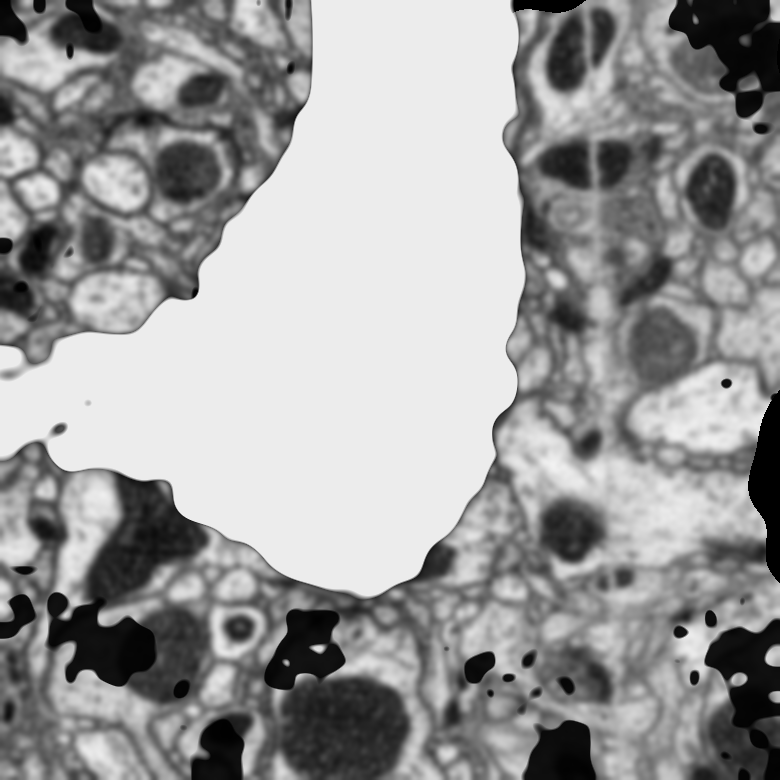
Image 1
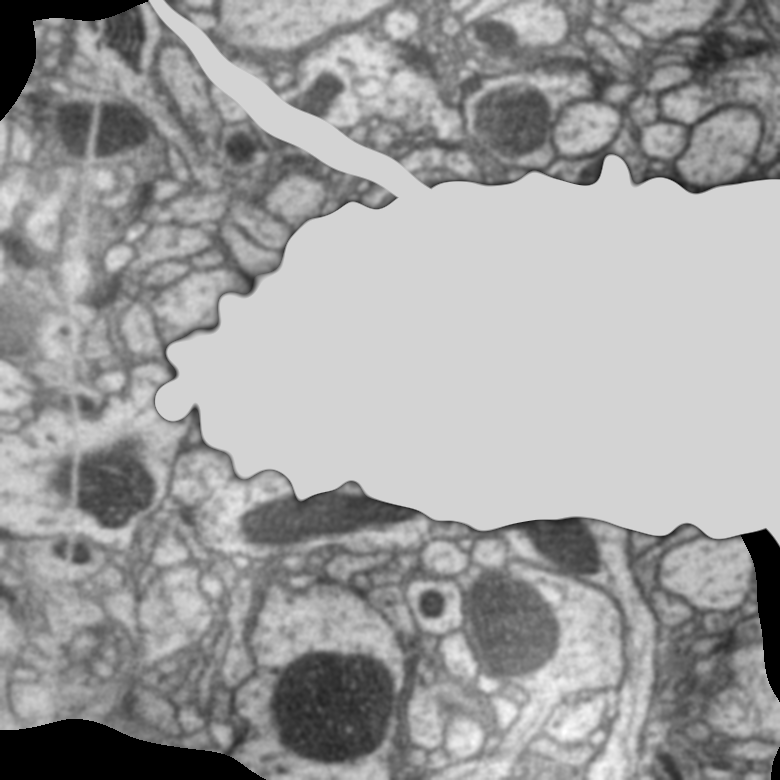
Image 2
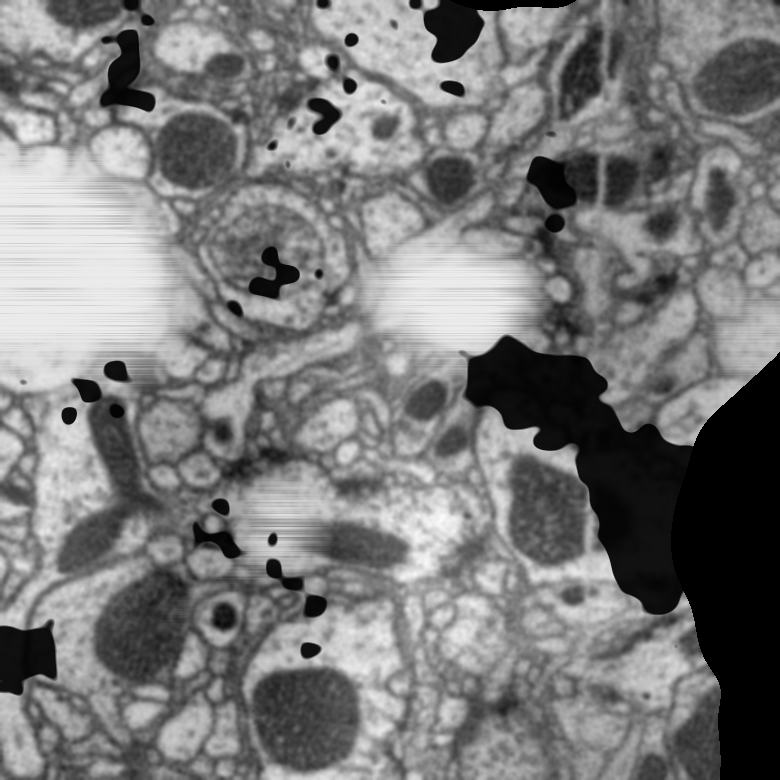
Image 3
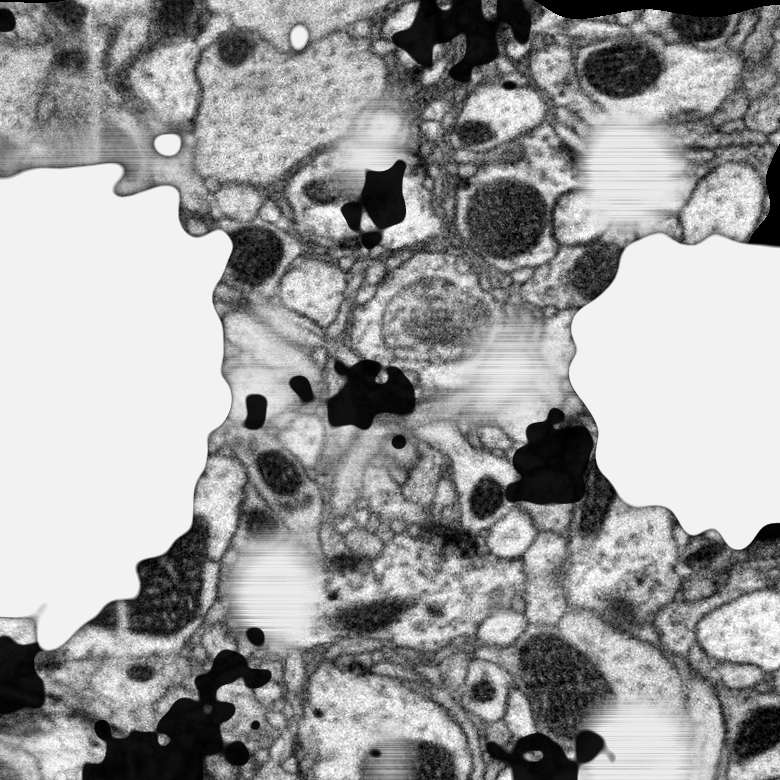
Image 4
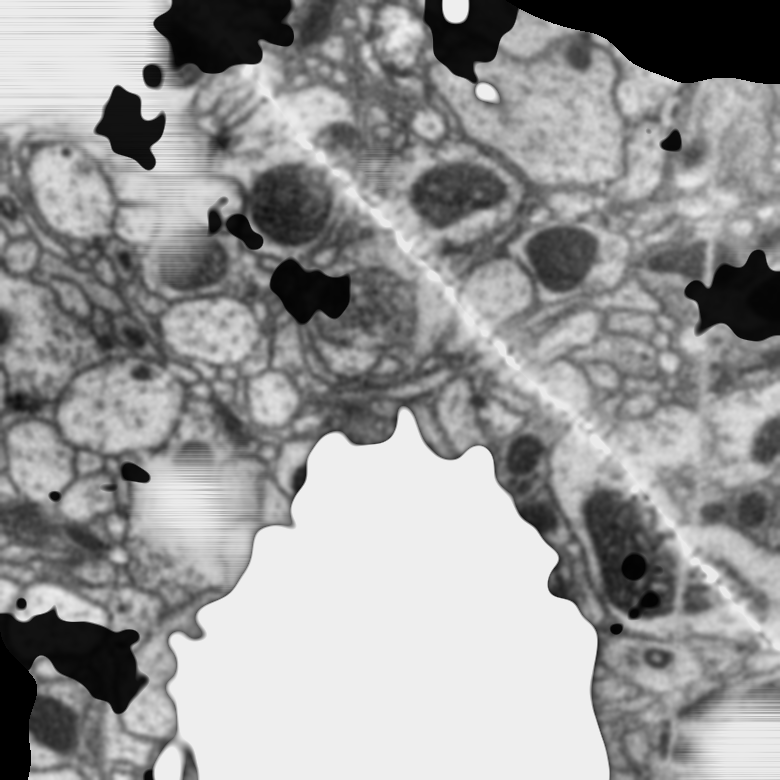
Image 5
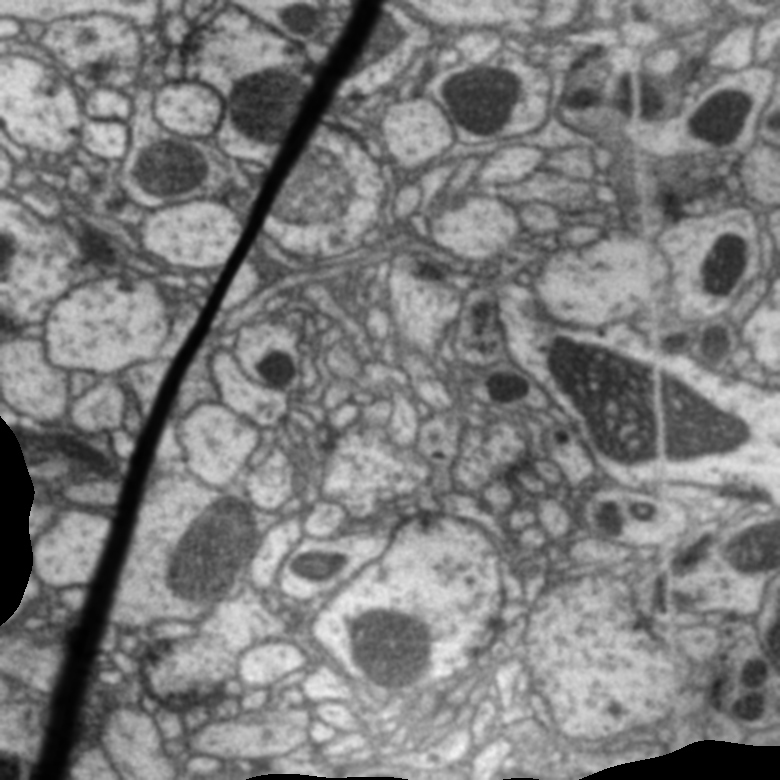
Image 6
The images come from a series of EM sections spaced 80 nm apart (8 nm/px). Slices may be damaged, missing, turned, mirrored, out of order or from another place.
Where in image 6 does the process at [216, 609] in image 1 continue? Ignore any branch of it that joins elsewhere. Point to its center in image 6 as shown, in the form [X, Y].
[315, 567]

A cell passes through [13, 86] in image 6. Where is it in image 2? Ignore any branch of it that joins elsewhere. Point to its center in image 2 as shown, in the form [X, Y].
[721, 149]

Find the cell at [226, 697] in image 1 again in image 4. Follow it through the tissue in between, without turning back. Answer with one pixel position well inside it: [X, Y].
[521, 719]

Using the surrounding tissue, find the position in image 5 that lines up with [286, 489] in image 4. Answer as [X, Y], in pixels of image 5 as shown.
[512, 475]

